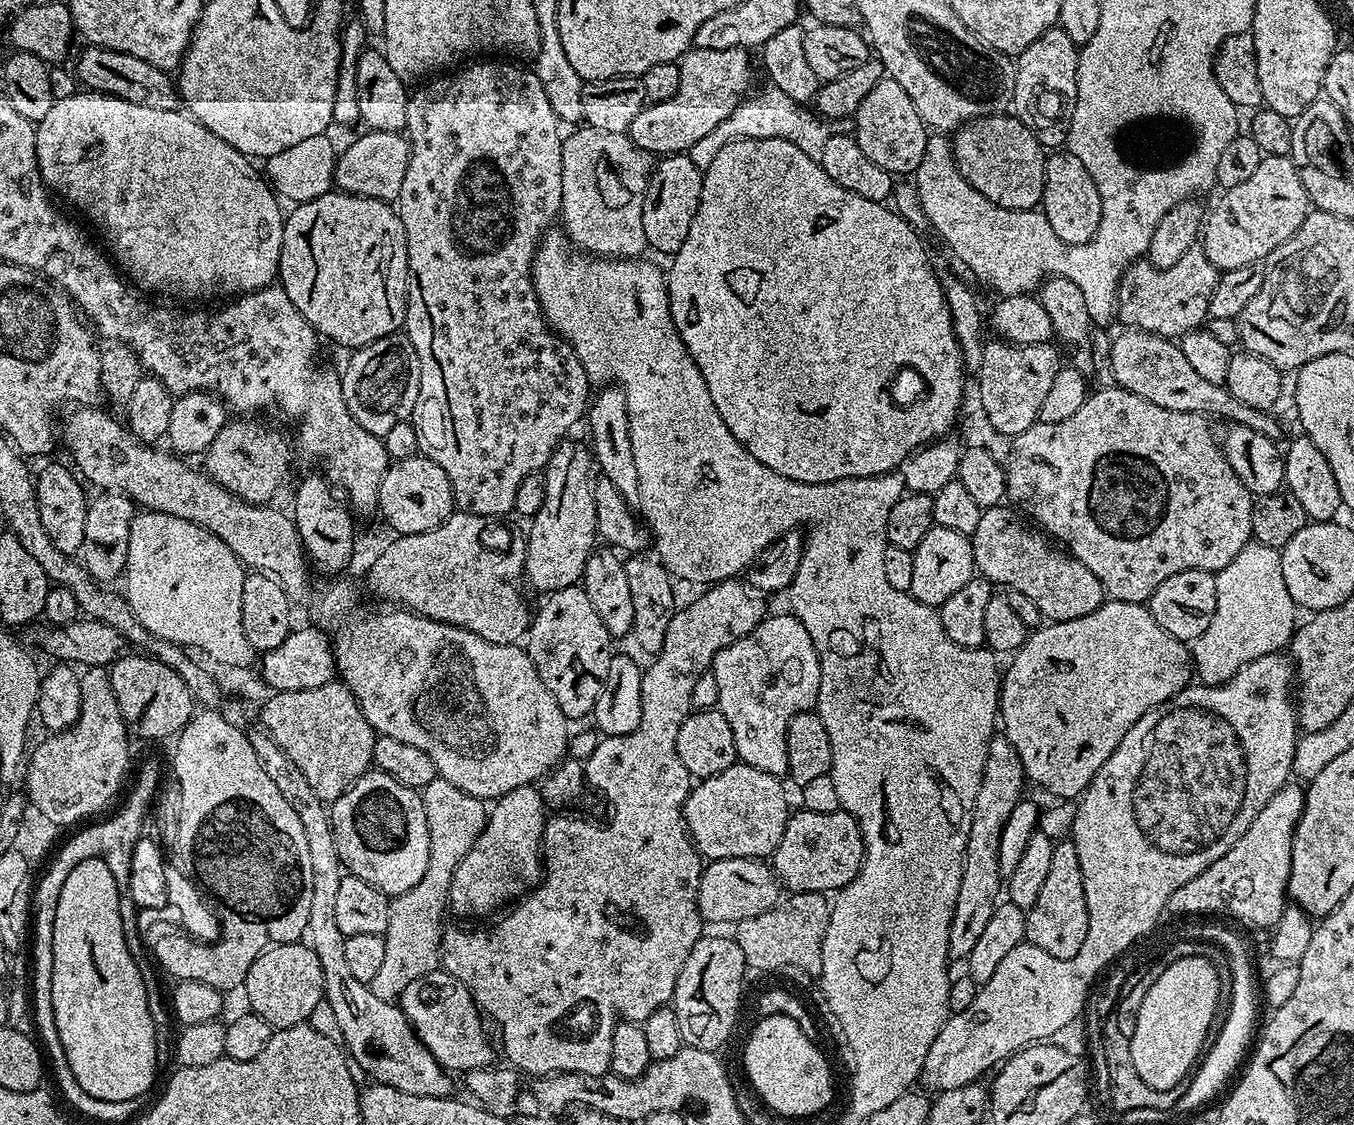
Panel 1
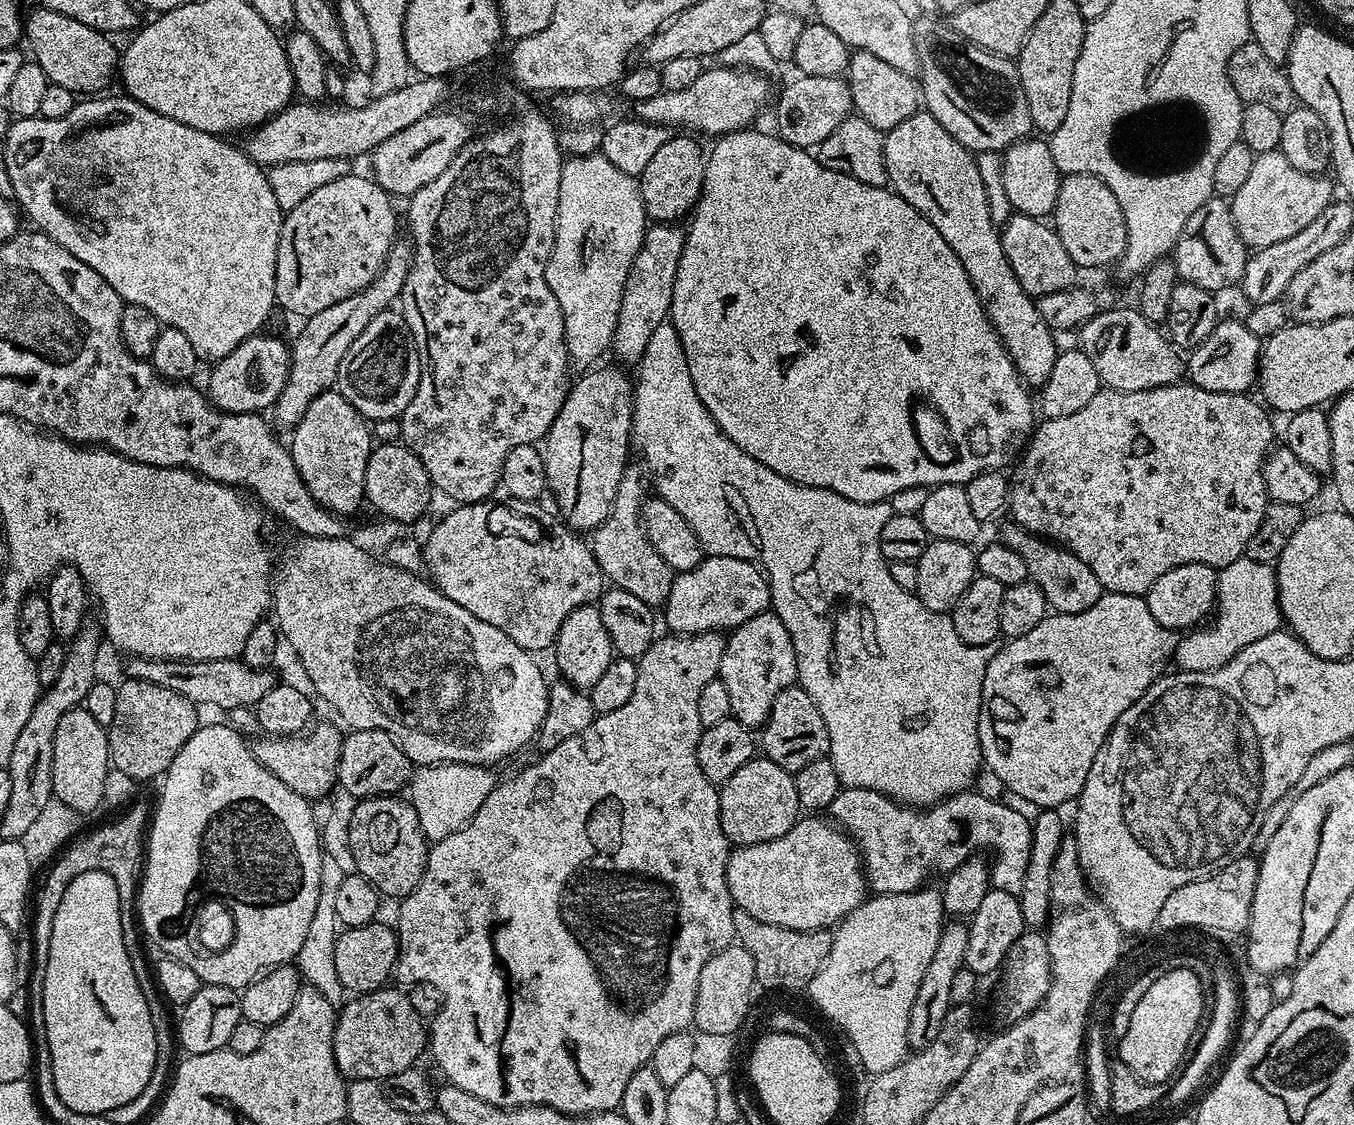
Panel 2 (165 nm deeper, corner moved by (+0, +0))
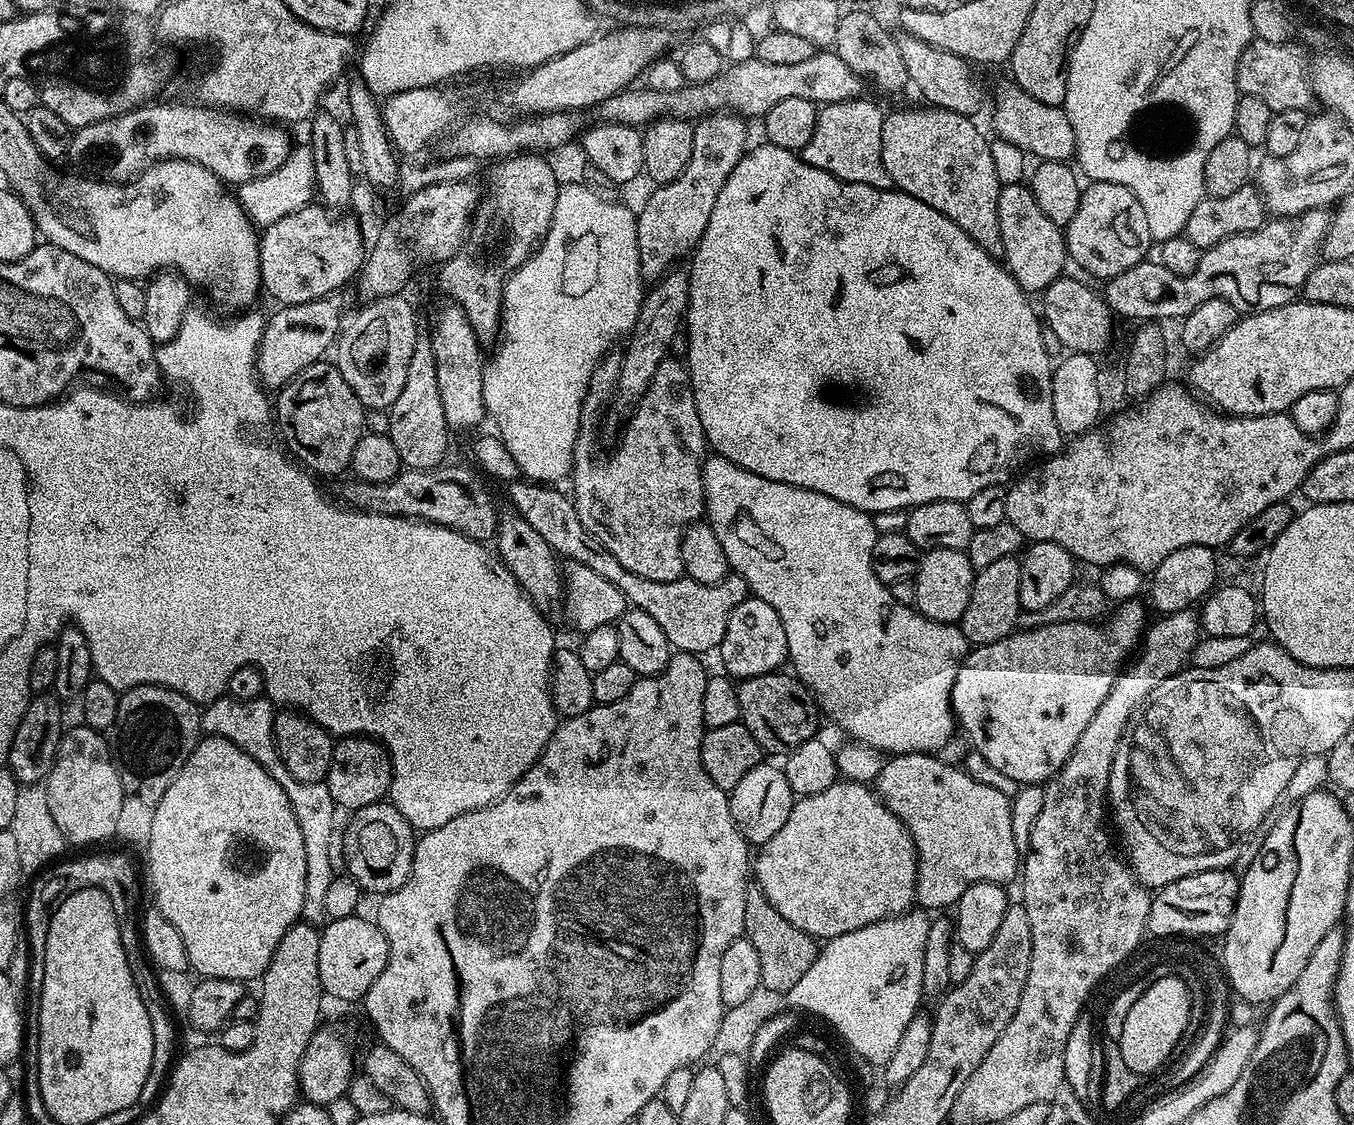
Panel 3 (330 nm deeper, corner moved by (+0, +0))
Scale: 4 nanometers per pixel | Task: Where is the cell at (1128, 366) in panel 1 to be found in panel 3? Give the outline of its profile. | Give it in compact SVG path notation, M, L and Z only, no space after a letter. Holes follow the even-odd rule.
M1071 274L1059 276L1048 288L1042 293L1044 299L1044 312L1042 308L1042 320L1046 325L1047 331L1056 335L1058 343L1068 352L1081 352L1087 356L1099 357L1100 352L1108 348L1108 339L1112 336L1112 320L1114 313L1103 298L1099 291L1096 292L1088 284L1083 284L1080 280L1075 280Z

